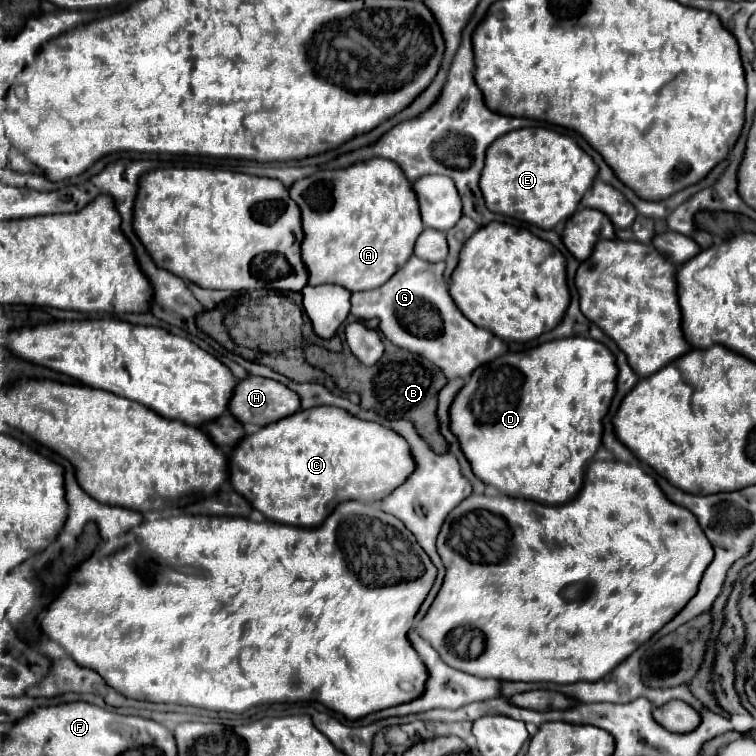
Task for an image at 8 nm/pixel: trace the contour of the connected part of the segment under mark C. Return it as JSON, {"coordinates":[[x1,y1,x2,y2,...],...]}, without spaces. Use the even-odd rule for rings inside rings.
{"coordinates":[[315,406,299,410,295,416,287,416,267,428,263,426,255,434,243,436,243,442,229,454,227,470,233,490,239,492,255,510,259,508,265,518,281,524,313,528,319,526,341,502,377,502,389,496,415,470,415,462,409,444,397,432,383,428,377,422,359,420,341,408]]}

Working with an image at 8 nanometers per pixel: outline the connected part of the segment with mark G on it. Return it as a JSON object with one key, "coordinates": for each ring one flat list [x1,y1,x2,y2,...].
{"coordinates":[[417,256,407,260,407,266,399,268,391,280,383,286,367,292,351,294,351,314,359,320,379,320,383,336,395,344,419,354,443,370,447,378,469,378,469,374,485,362,499,358,507,352,507,344,489,330,481,330,471,324,455,306,447,294,443,282,445,262,425,262]]}

